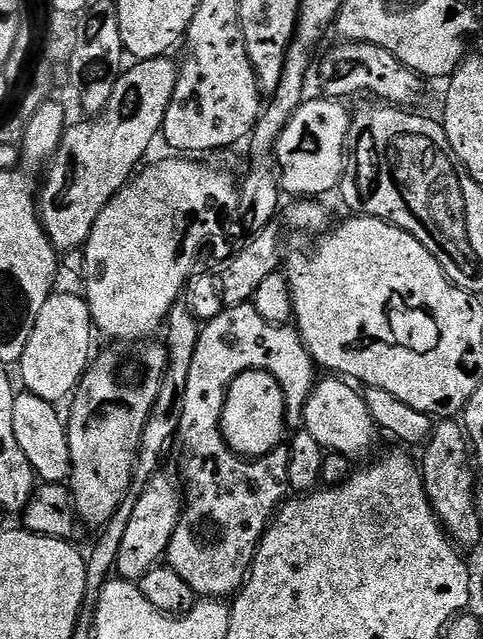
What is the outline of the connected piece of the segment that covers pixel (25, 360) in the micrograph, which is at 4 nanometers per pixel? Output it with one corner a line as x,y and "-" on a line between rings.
60,291
43,301
43,309
39,309
35,329
31,329
31,337
27,337
27,349
23,349
23,357
19,361
20,386
54,405
60,404
60,399
68,400
77,390
78,383
90,365
95,336
89,302
80,294

